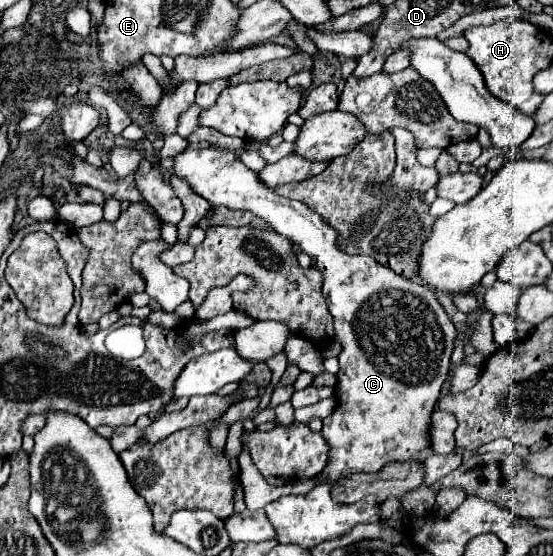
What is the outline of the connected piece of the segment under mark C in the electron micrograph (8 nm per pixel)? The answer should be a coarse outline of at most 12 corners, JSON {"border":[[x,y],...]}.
{"border":[[226,149],[174,171],[308,253],[342,345],[328,483],[420,461],[456,327]]}

